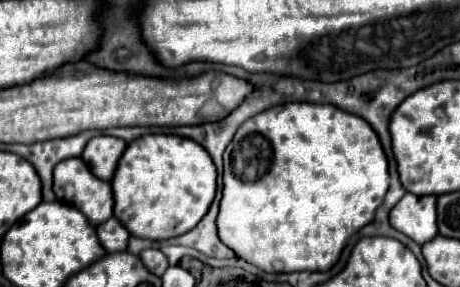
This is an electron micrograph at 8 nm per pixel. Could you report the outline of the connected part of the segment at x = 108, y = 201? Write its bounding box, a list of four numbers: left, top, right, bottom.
[53,158,113,226]

